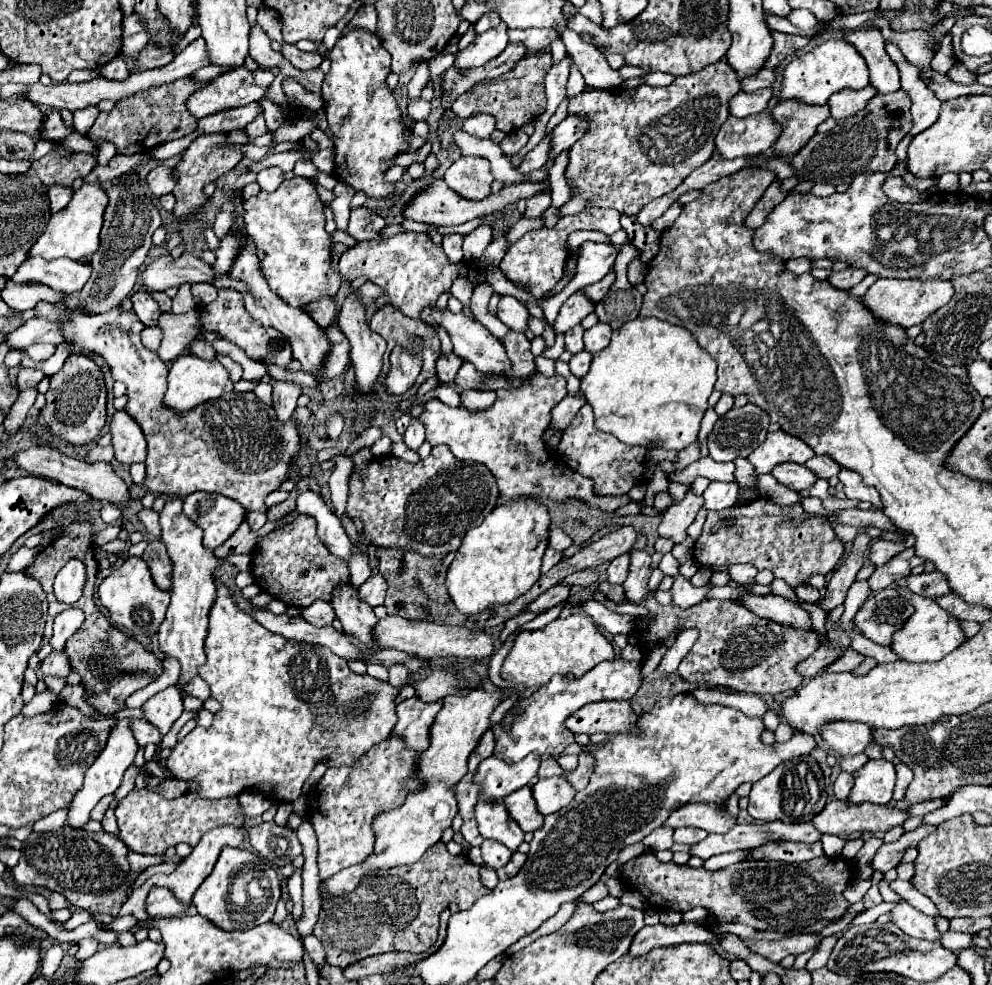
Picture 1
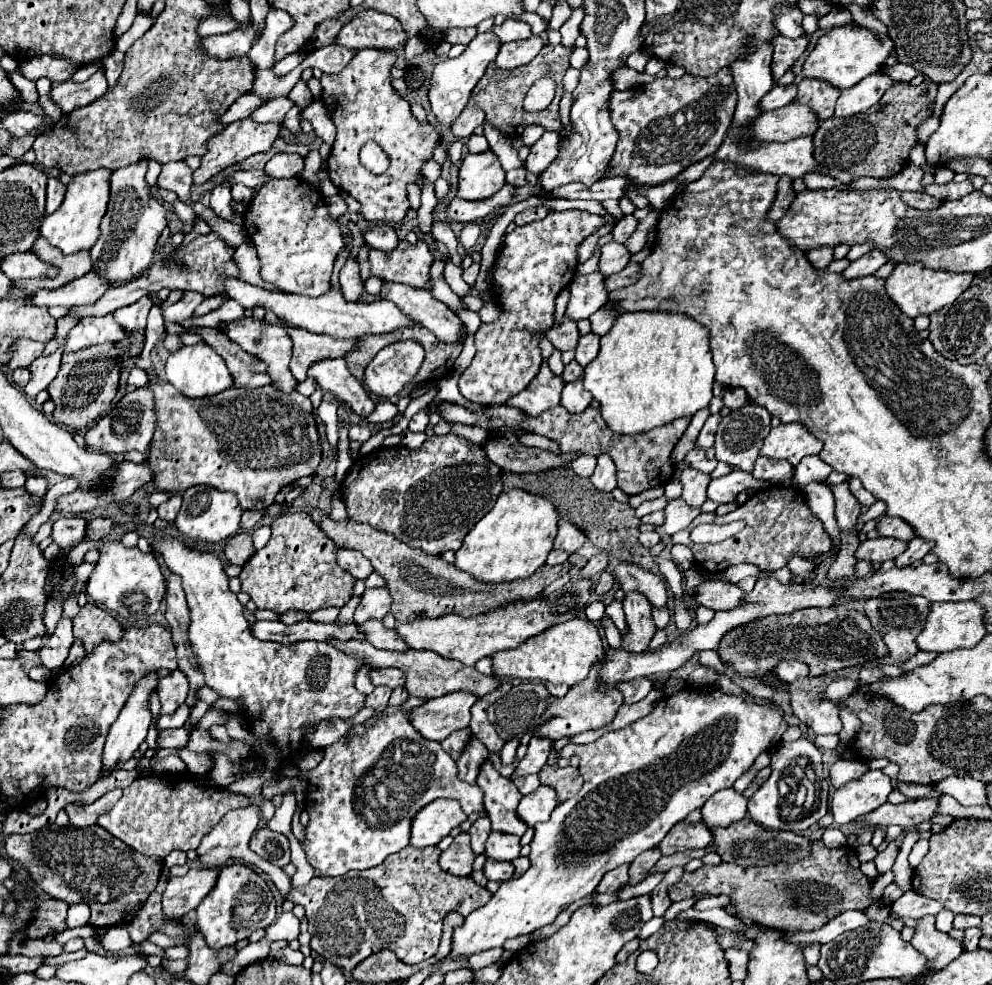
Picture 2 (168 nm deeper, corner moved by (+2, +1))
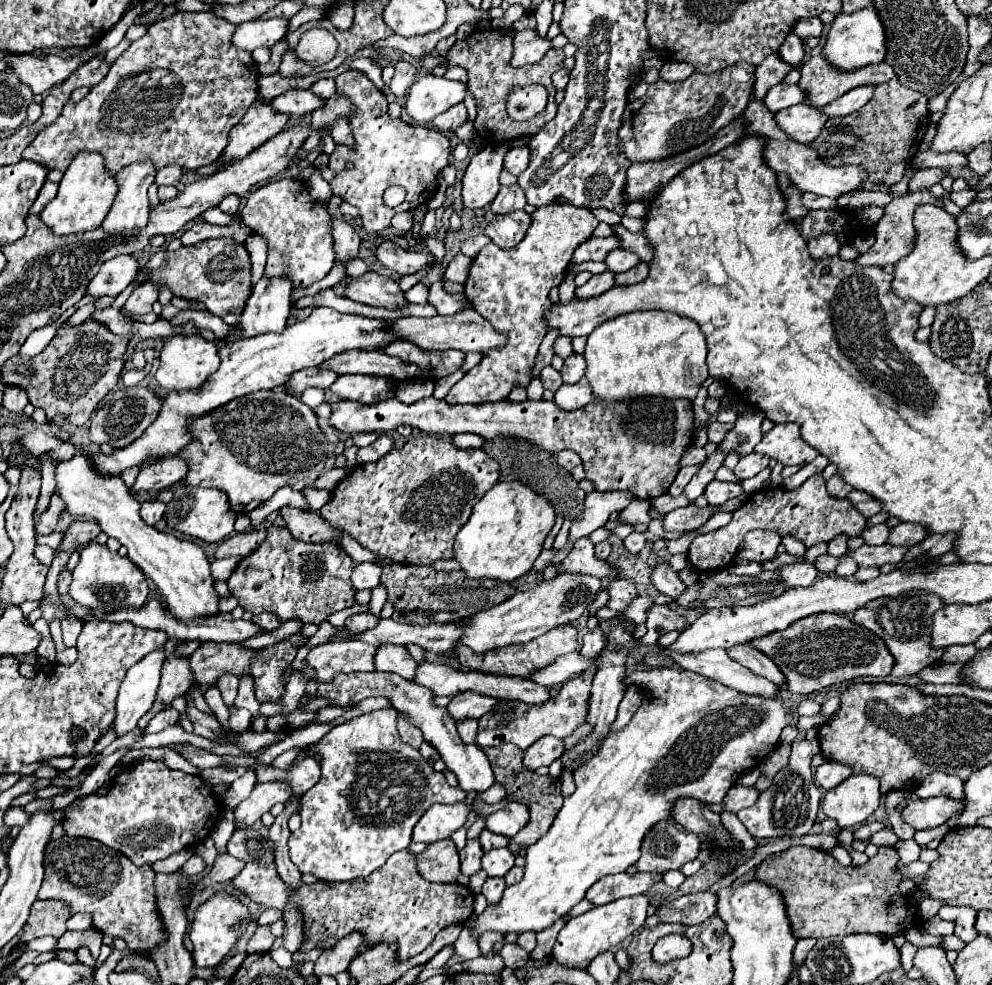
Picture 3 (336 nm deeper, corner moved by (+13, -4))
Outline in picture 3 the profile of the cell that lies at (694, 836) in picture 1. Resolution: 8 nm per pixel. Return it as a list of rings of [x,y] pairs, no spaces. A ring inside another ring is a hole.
[[[673,818],[661,820],[657,822],[643,838],[641,844],[641,858],[637,860],[637,870],[639,872],[657,872],[657,874],[665,874],[667,870],[679,870],[683,864],[687,864],[689,860],[695,860],[701,848],[701,838],[689,830],[685,830],[683,826],[679,826]]]

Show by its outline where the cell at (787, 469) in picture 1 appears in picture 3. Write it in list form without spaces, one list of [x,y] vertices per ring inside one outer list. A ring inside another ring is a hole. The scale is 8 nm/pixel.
[[[751,452],[747,456],[741,456],[739,458],[739,464],[733,468],[733,474],[739,476],[739,478],[753,478],[757,476],[763,468],[767,468],[769,464],[769,458],[763,456],[763,454],[757,454],[757,452]]]

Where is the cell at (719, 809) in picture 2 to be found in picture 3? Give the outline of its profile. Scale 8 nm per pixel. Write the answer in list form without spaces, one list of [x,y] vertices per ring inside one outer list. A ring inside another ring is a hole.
[[[735,784],[729,792],[727,792],[727,796],[725,796],[725,800],[723,800],[723,808],[725,810],[729,810],[729,812],[739,812],[741,808],[747,808],[747,806],[753,806],[755,802],[757,802],[757,798],[759,798],[759,790],[757,788],[747,788],[747,786],[743,786],[743,784]]]

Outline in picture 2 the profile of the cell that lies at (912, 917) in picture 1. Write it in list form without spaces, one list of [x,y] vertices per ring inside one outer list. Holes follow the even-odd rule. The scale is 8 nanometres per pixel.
[[[926,915],[918,919],[914,927],[912,945],[930,961],[930,969],[944,969],[950,961],[954,961],[962,953],[962,943],[952,939],[948,933],[942,933],[934,927],[934,915]]]

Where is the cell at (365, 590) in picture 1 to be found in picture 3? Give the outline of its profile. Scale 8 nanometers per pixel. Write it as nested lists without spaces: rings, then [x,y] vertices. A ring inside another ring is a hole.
[[[367,612],[367,614],[353,614],[353,616],[349,616],[349,618],[345,620],[343,628],[347,630],[347,634],[357,636],[357,634],[363,634],[365,630],[375,628],[377,622],[379,622],[379,620],[377,620],[371,612]]]

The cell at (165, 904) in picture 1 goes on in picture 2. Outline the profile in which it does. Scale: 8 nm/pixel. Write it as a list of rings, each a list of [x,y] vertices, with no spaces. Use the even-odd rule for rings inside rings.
[[[190,867],[184,877],[170,877],[162,893],[162,911],[168,919],[182,919],[186,913],[194,911],[200,901],[214,887],[218,877],[216,869]]]

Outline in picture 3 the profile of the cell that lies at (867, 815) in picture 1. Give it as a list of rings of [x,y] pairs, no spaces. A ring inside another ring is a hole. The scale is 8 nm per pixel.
[[[935,796],[925,800],[909,800],[903,808],[903,820],[915,830],[927,830],[945,824],[951,816],[965,810],[967,800],[953,800],[947,796]]]

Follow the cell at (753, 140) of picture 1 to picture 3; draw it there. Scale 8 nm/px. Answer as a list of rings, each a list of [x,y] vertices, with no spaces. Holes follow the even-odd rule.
[[[807,102],[795,104],[775,114],[775,122],[779,124],[779,128],[803,144],[813,142],[821,134],[827,120],[829,116],[825,112],[817,110]]]

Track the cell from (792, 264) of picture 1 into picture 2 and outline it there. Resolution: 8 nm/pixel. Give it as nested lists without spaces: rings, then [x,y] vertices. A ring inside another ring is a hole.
[[[812,249],[810,253],[806,253],[806,257],[814,269],[824,269],[832,261],[832,249]]]

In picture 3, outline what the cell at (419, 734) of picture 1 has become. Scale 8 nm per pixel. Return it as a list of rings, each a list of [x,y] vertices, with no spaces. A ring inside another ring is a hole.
[[[463,692],[453,698],[453,702],[447,706],[451,710],[451,716],[455,720],[459,718],[481,718],[487,710],[491,710],[495,704],[499,704],[499,698],[477,694],[477,692]]]

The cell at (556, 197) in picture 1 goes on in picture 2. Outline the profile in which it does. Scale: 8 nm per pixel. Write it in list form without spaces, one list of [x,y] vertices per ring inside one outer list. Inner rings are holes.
[[[554,211],[548,217],[540,221],[532,221],[528,225],[516,227],[512,233],[506,235],[500,257],[494,265],[494,279],[492,279],[492,291],[500,301],[502,315],[494,323],[482,323],[476,331],[476,357],[472,359],[470,367],[462,373],[458,387],[460,393],[469,401],[482,403],[482,405],[502,405],[508,397],[522,391],[532,379],[534,373],[538,373],[542,365],[542,355],[538,341],[534,333],[544,333],[552,325],[554,315],[554,299],[560,293],[562,287],[566,287],[574,273],[576,273],[576,249],[588,236],[597,232],[606,219],[602,215],[592,215],[588,211]]]

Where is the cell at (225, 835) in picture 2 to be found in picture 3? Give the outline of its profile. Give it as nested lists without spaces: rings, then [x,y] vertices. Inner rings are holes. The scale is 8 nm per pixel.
[[[271,780],[271,782],[257,782],[253,792],[235,808],[235,822],[239,826],[253,826],[265,812],[271,810],[275,804],[285,804],[293,794],[293,788],[285,780]]]

